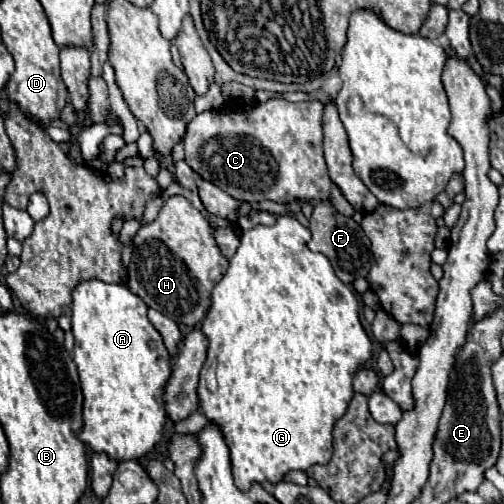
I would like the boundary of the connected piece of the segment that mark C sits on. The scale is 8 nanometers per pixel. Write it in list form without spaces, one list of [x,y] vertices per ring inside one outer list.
[[[269,99],[259,105],[239,105],[233,109],[205,111],[199,113],[189,125],[185,133],[185,163],[201,175],[205,181],[221,187],[225,193],[233,195],[239,201],[259,203],[259,201],[275,201],[275,203],[291,203],[295,199],[301,201],[323,201],[331,195],[331,179],[327,175],[325,159],[323,159],[323,115],[325,103],[313,99],[305,103],[291,103],[285,99]]]

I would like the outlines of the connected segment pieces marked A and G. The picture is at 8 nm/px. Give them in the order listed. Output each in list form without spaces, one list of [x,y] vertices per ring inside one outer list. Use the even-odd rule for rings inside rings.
[[[83,281],[73,289],[71,319],[75,335],[73,361],[79,369],[83,391],[83,429],[77,437],[93,451],[109,455],[109,459],[127,461],[143,457],[159,443],[165,431],[167,415],[161,391],[165,391],[165,379],[169,379],[171,371],[163,339],[147,319],[147,305],[127,287],[107,285],[103,281]]]
[[[283,215],[275,221],[275,225],[255,225],[253,229],[241,233],[241,245],[237,253],[229,261],[229,269],[223,275],[223,279],[213,287],[213,305],[203,321],[203,333],[209,339],[209,351],[207,359],[203,363],[201,375],[199,375],[199,387],[197,397],[201,403],[201,411],[207,417],[209,423],[217,425],[225,437],[225,443],[231,451],[231,465],[233,465],[233,477],[235,485],[241,491],[249,491],[253,483],[279,483],[285,479],[289,471],[307,471],[311,465],[325,465],[333,457],[333,425],[335,421],[347,411],[347,405],[353,397],[353,377],[359,371],[359,367],[371,357],[371,341],[367,333],[361,327],[359,321],[359,301],[353,295],[353,291],[341,283],[329,263],[329,259],[321,253],[315,253],[307,247],[311,239],[311,233],[307,227],[303,227],[293,215]]]

